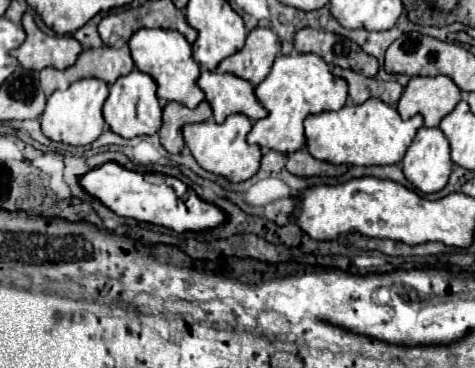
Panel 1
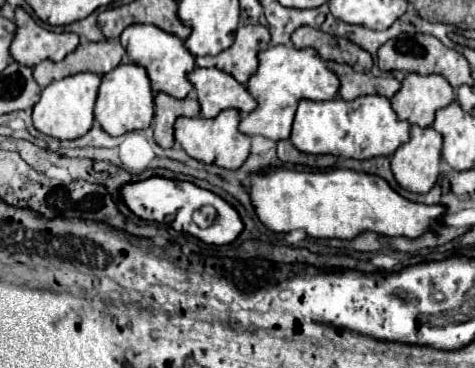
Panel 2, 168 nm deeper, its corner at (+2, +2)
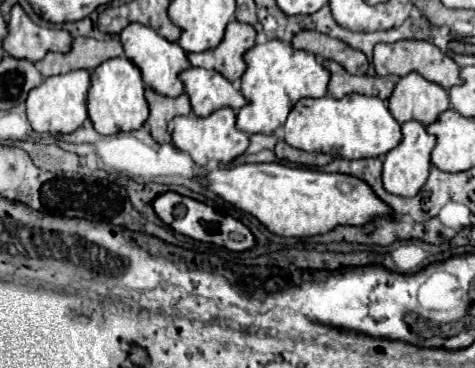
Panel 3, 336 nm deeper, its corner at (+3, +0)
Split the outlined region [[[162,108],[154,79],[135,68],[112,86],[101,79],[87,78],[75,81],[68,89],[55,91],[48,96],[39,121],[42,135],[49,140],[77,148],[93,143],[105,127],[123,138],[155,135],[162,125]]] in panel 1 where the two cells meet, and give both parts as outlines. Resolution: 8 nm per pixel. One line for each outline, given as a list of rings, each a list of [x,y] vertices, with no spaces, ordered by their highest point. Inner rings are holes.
[[[135,68],[129,75],[119,77],[109,88],[109,96],[103,106],[106,127],[123,138],[155,135],[162,125],[163,103],[157,97],[156,83],[150,75]]]
[[[87,78],[75,81],[68,89],[52,93],[48,96],[45,111],[39,118],[42,135],[51,141],[75,148],[93,143],[106,127],[103,106],[109,96],[109,88],[101,79]]]

